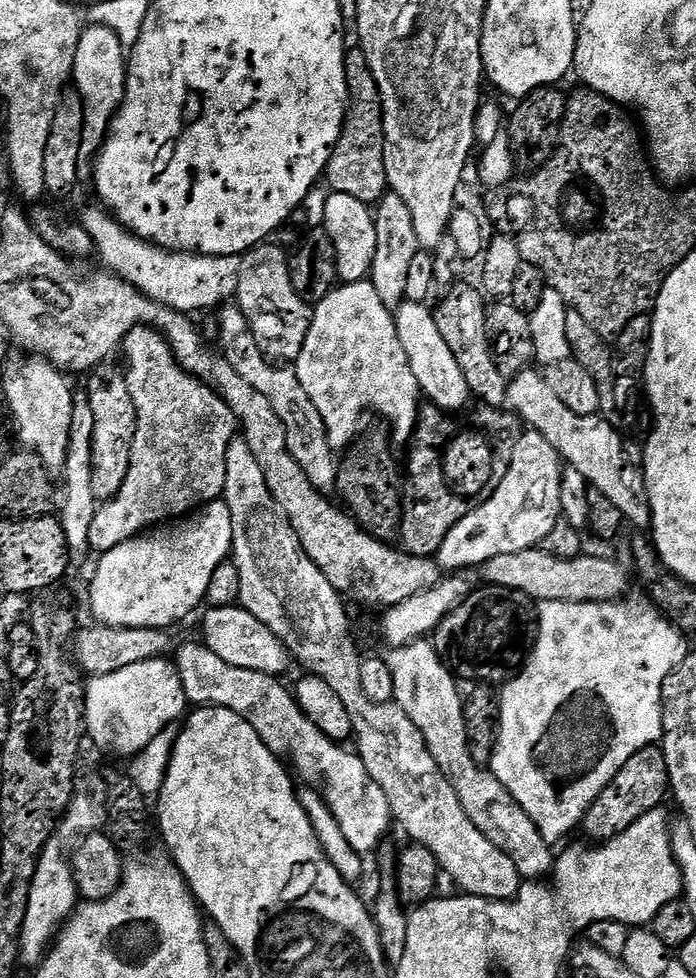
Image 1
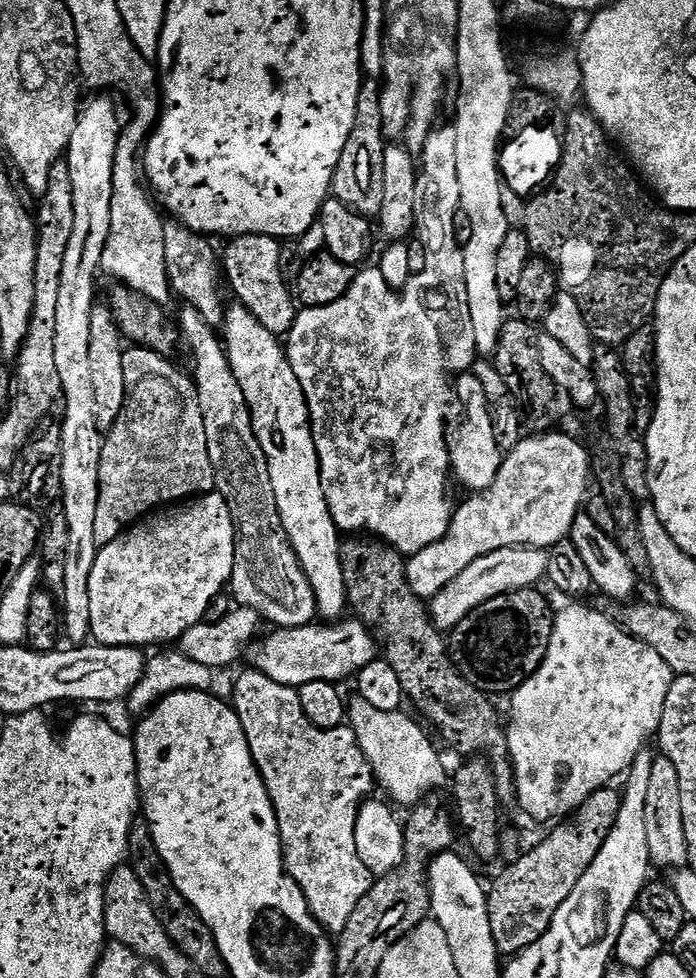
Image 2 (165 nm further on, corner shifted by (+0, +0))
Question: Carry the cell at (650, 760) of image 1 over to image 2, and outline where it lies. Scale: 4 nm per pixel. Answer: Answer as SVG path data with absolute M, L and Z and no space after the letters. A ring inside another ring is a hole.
M605 786L587 796L569 824L558 825L545 840L538 841L529 852L522 853L509 868L502 869L492 888L490 884L487 889L490 930L501 957L515 956L546 934L554 914L558 914L558 906L570 898L574 886L578 886L578 878L582 878L590 862L598 858L602 842L606 842L610 830L614 830L614 822L618 822L622 796L614 789Z

